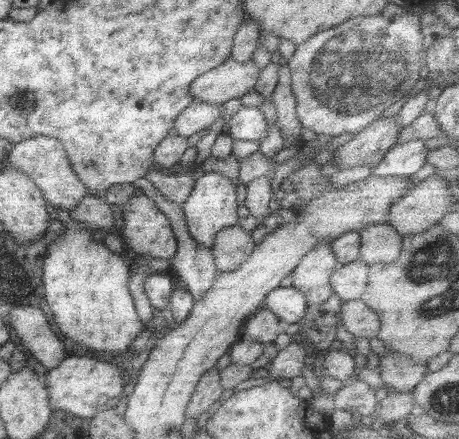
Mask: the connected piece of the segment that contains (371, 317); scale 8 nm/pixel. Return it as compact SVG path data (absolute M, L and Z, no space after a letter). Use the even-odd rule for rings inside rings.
M359 298L343 301L337 314L337 324L354 338L372 338L379 329L377 314Z

